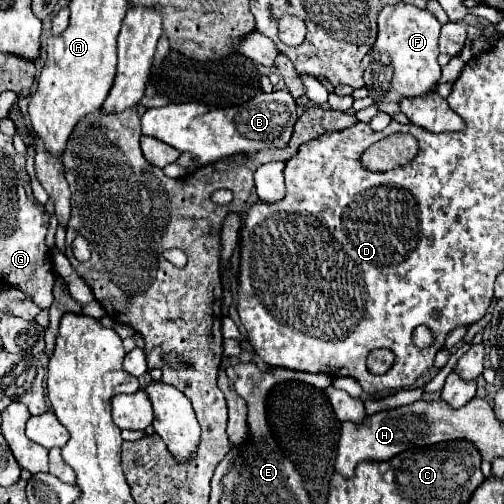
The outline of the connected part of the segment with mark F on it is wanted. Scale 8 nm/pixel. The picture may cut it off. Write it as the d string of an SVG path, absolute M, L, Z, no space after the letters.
M410 4L386 6L378 16L378 38L364 56L364 82L374 102L400 104L402 98L426 96L440 80L438 36L442 24L428 12Z

